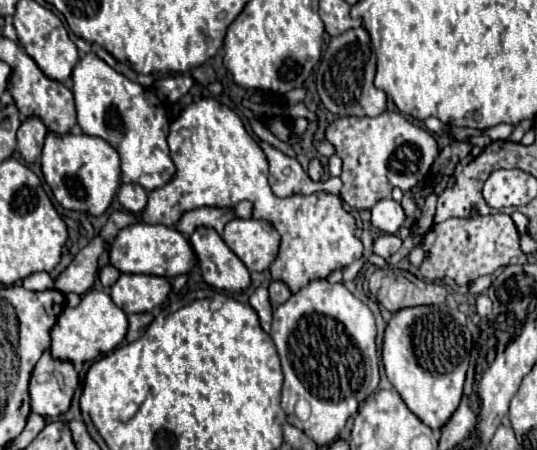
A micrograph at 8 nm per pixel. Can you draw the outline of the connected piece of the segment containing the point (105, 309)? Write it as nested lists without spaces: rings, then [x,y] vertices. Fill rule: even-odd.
[[[92,289],[82,295],[78,307],[66,307],[64,313],[56,321],[56,329],[52,329],[52,345],[50,353],[54,357],[64,357],[64,361],[72,361],[74,365],[82,365],[86,361],[96,361],[102,353],[118,347],[128,331],[126,313],[114,305],[106,291]]]

